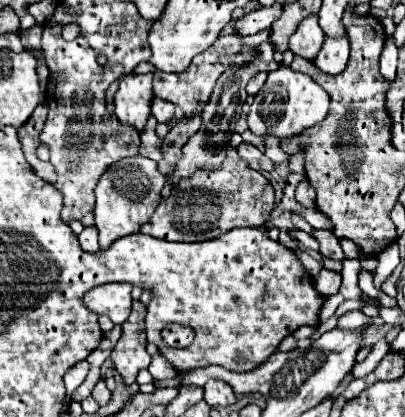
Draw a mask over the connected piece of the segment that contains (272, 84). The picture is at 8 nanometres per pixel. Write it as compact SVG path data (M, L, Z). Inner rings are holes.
M281 64L277 70L269 72L267 82L263 84L261 92L253 100L253 106L247 118L249 130L257 136L273 134L277 138L289 138L321 122L329 112L329 104L331 104L329 94L311 76L291 70L291 66Z

